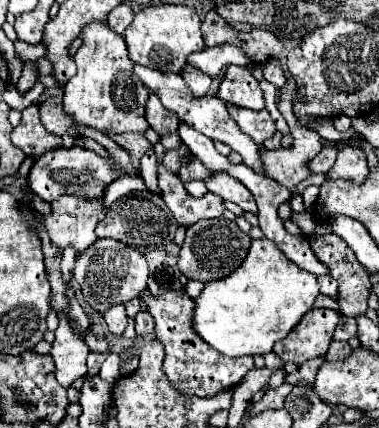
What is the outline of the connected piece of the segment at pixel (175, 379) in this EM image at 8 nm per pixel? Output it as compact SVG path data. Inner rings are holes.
M168 291L160 297L146 297L144 303L156 321L156 337L164 343L166 349L166 359L162 365L164 375L178 393L190 397L212 397L222 389L236 386L250 368L254 367L252 356L226 357L194 337L194 331L190 329L192 297L188 297L186 291Z

